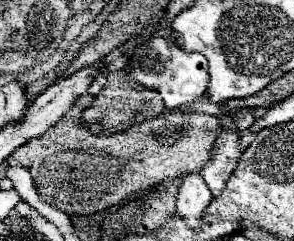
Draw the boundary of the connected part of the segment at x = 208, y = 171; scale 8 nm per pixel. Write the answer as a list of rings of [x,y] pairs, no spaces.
[[[222,127],[222,131],[218,131],[216,145],[210,153],[210,159],[206,161],[206,165],[200,171],[214,197],[222,193],[228,177],[238,167],[238,161],[242,153],[246,151],[246,147],[238,145],[238,137],[240,135],[230,135],[230,129]]]

